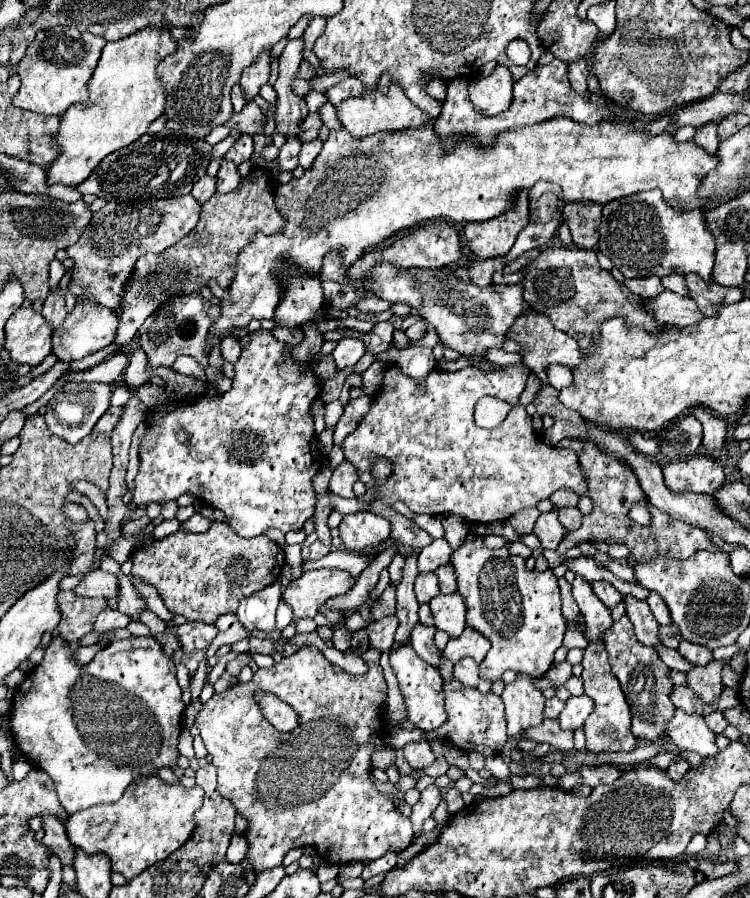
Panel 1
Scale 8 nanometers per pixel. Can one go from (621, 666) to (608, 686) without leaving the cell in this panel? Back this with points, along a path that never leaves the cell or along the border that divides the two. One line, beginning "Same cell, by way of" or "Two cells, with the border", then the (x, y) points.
Two cells, with the border (604, 643), (612, 674), (618, 679), (624, 691), (626, 702), (628, 702), (631, 710), (632, 732), (639, 738), (641, 743)

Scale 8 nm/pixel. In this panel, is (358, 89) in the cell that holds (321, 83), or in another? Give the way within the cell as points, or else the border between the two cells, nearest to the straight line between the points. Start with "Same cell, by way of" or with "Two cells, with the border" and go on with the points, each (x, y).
Two cells, with the border (325, 93), (330, 88), (332, 88), (332, 86), (335, 86), (339, 82), (350, 77)

